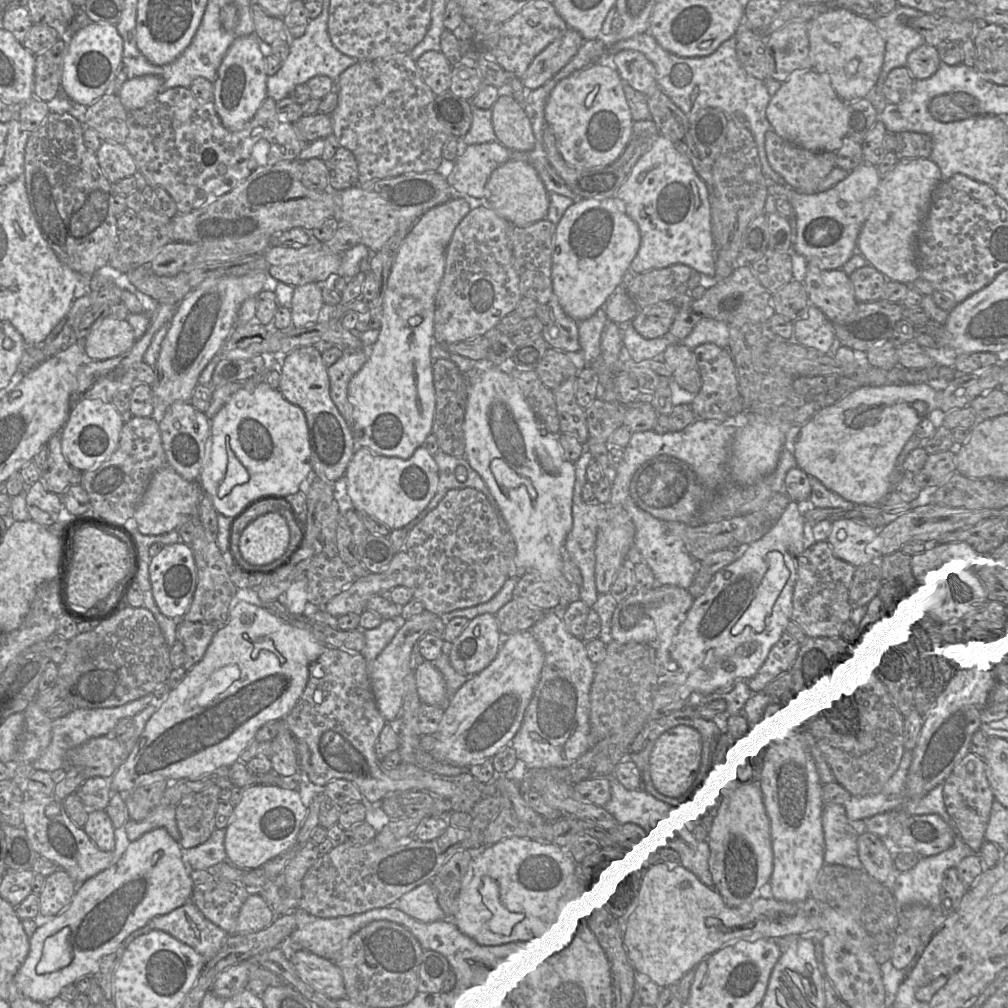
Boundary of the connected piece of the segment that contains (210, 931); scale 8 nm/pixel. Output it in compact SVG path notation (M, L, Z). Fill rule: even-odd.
M189 900L167 914L153 917L146 925L129 934L121 947L125 950L135 938L152 930L167 932L201 954L205 961L217 955L228 936Z

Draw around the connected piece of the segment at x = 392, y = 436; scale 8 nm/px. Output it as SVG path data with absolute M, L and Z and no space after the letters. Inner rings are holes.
M460 195L431 208L416 221L394 259L380 334L368 350L367 361L348 385L355 442L379 455L407 460L432 433L435 389L430 351L436 294L445 271L448 244L470 209L465 196Z

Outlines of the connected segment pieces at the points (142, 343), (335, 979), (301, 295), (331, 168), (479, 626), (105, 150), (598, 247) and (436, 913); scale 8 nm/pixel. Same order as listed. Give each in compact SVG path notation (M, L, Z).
M158 304L158 308L150 318L150 326L146 333L140 339L135 340L133 346L125 353L106 360L86 361L77 374L77 385L71 394L71 408L84 399L98 398L112 402L112 398L118 390L134 386L137 383L138 367L143 361L144 354L153 336L164 324L170 322L176 307L175 304Z
M307 950L295 951L290 961L299 976L315 991L334 1001L347 999L341 970L334 962Z
M308 283L294 288L290 308L292 327L299 328L318 320L324 305L322 288L317 283Z
M341 146L330 160L324 162L331 189L345 190L359 184L358 164L350 150Z
M483 613L469 620L462 633L449 644L449 661L461 675L475 676L497 656L502 643L495 615Z
M103 141L95 154L111 184L131 177L138 171L134 158L123 144Z
M619 199L575 200L556 225L553 241L553 291L565 314L579 322L594 315L599 308L604 308L625 273L630 270L630 264L639 250L640 243L639 228L625 213L623 203Z
M425 883L404 895L397 902L396 907L425 924L439 921L450 922L438 903L437 892L432 883Z

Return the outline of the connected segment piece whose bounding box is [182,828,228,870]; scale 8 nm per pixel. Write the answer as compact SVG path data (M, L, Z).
M225 829L212 832L209 839L193 848L182 849L183 857L191 870L207 870L208 868L228 860L225 846Z

